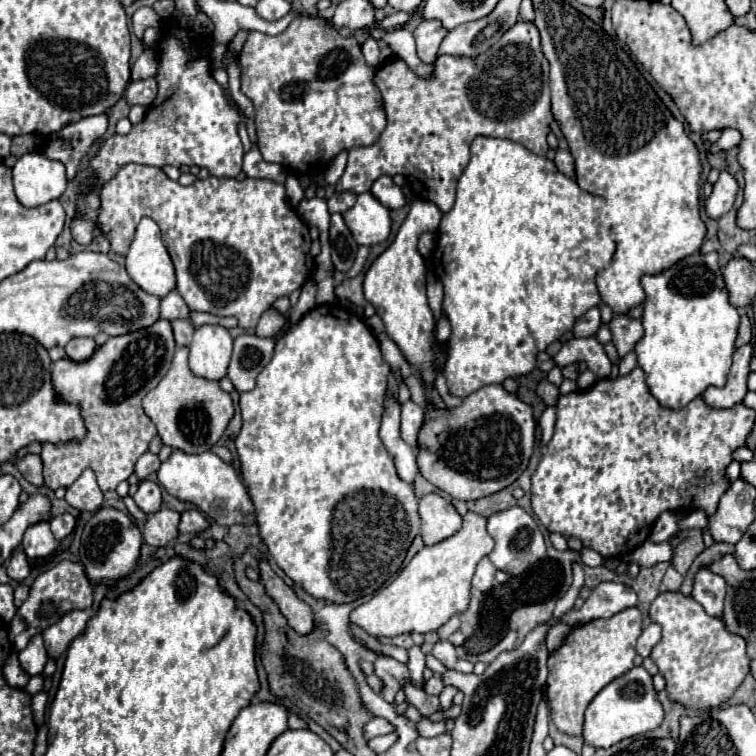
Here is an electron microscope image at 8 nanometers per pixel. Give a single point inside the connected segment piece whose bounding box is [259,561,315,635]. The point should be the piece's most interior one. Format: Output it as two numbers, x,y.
299,616

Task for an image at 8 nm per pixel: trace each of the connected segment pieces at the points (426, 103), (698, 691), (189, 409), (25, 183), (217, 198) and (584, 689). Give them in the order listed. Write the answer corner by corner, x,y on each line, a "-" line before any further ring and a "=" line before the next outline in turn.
517,21
491,49
477,57
439,57
435,61
435,75
433,79
417,77
405,61
399,57
387,65
381,65
375,83
383,95
385,113
387,113
387,127
379,141
369,147
355,147
349,151
347,167
341,179
337,181
335,189
351,191
361,195
371,189
373,181
381,175
415,175
415,195
419,199
433,201
443,213
453,207
457,181
469,163
469,145
477,135
485,137
501,137
521,143
529,151
537,155
545,155
547,133
551,125
551,97
549,97
549,63
545,61
539,45
539,31
535,23
=
679,591
661,593
651,605
651,621
663,627
661,641
653,647
651,659
667,681
669,697
687,707
707,709
725,703
749,673
745,641
725,629
723,619
709,617
705,609
=
177,347
167,375
143,399
143,409
155,423
165,445
185,453
209,451
227,429
233,417
231,395
219,387
219,381
197,377
189,365
189,347
=
27,153
13,165
13,183
21,205
45,205
63,195
67,187
65,165
41,153
=
125,165
101,191
101,213
99,213
99,223
101,223
101,231
107,235
111,247
115,253
125,255
129,249
129,243
133,239
137,221
141,217
151,217
159,227
161,227
161,235
163,241
167,243
167,251
173,259
175,265
175,275
177,275
177,291
181,293
181,297
185,299
185,303
189,305
191,311
205,311
205,313
213,313
219,317
237,317
241,327
245,329
253,329
261,317
263,311
267,311
279,297
283,295
291,295
297,287
301,287
309,277
311,277
311,269
313,269
313,259
309,255
309,245
311,245
311,237
309,237
309,229
307,225
297,217
297,213
289,207
287,195
285,195
285,187
275,183
275,181
267,181
267,179
245,179
245,181
237,181
237,179
219,179
219,177
207,177
205,181
195,181
187,187
179,185
177,181
171,181
159,167
149,167
149,165
=
629,607
609,619
595,619
585,625
577,625
569,631
559,649
549,655
547,667
547,703
555,727
565,735
581,737
583,713
593,697
609,685
613,679
625,675
633,667
637,655
635,643
641,635
641,611

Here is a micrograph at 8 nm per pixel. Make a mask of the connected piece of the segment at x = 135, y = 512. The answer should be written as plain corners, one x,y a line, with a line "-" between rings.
125,495
125,497
123,497
123,501
125,501
127,511
135,517
135,521
141,521
141,523
143,523
143,521
147,519
147,515
145,515
137,505
135,505
135,501
133,501
133,497
131,497
131,495

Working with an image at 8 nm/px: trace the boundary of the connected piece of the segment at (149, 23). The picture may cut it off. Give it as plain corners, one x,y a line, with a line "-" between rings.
143,7
143,11
135,11
133,15
133,33
139,41
143,41
143,31
147,27
159,27
159,25
161,17
151,7

